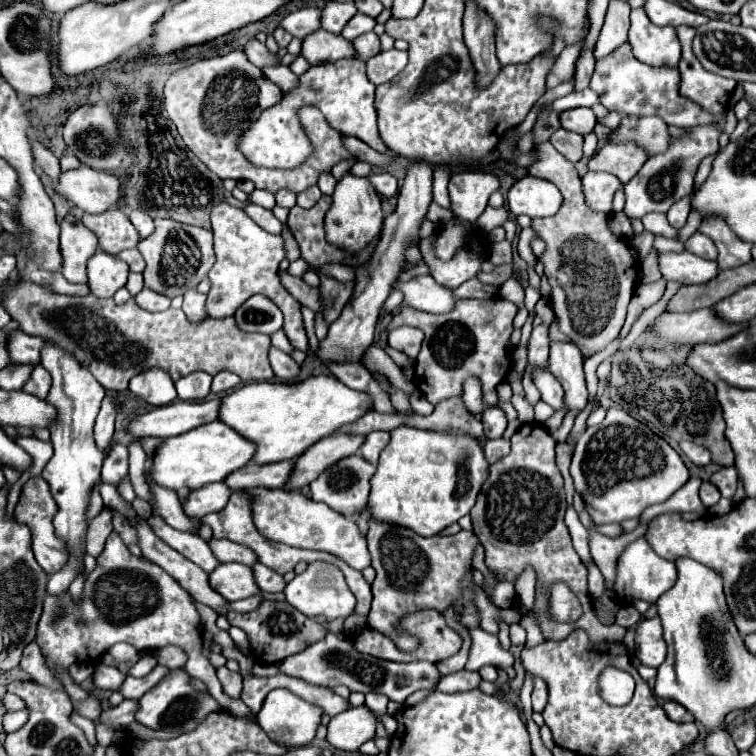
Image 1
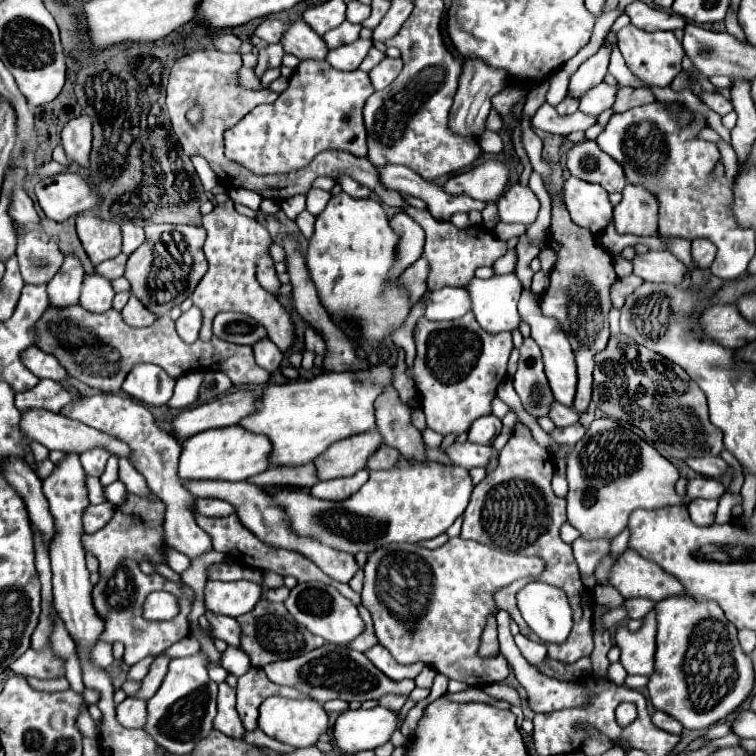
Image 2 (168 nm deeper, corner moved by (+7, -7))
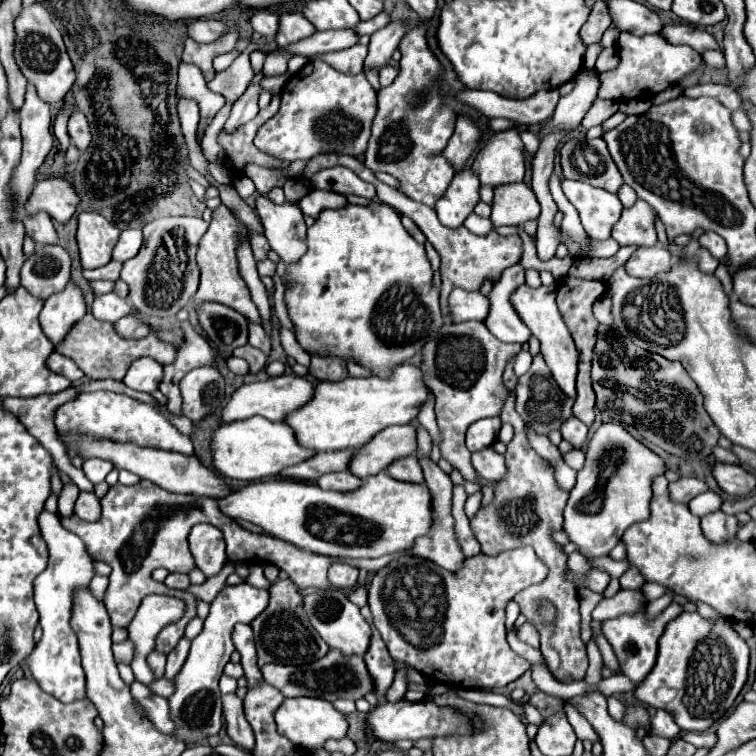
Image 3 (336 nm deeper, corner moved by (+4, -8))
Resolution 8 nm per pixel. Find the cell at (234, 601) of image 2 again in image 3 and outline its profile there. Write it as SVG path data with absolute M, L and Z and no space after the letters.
M246 582L238 586L224 586L214 602L210 604L210 614L204 620L202 632L192 640L190 654L182 666L182 670L174 678L174 694L170 694L168 706L170 706L170 718L176 726L174 738L184 742L186 746L202 744L208 736L216 736L222 728L222 702L220 702L220 690L218 690L218 678L222 676L222 668L230 660L230 654L234 652L232 644L232 628L234 624L250 624L256 616L264 612L268 606L268 590L254 588Z

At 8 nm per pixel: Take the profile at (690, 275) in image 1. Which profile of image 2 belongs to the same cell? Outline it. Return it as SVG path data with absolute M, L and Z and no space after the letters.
M647 251L635 255L633 273L643 281L679 285L683 281L683 275L687 273L687 267L669 251Z

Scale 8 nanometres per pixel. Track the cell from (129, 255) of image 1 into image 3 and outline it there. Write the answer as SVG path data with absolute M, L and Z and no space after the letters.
M110 260L106 266L94 268L94 270L84 270L84 278L86 280L118 280L120 278L120 270L122 270L122 262L118 260Z

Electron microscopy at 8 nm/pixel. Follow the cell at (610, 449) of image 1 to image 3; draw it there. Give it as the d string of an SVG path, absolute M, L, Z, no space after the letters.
M602 424L588 442L584 468L564 510L564 532L586 558L606 556L622 534L650 514L652 480L666 474L664 460L628 434L620 424Z

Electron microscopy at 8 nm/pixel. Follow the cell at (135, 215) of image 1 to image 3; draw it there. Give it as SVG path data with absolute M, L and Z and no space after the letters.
M128 228L120 234L120 240L114 248L114 254L112 258L114 260L120 260L120 262L126 262L130 260L132 256L138 254L138 250L142 248L144 244L144 238L142 238L142 230L140 228Z

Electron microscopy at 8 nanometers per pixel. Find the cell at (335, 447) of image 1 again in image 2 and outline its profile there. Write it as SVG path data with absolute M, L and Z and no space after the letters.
M367 431L341 439L331 445L321 457L315 459L319 479L349 477L361 469L367 469L367 459L383 445L379 431Z

